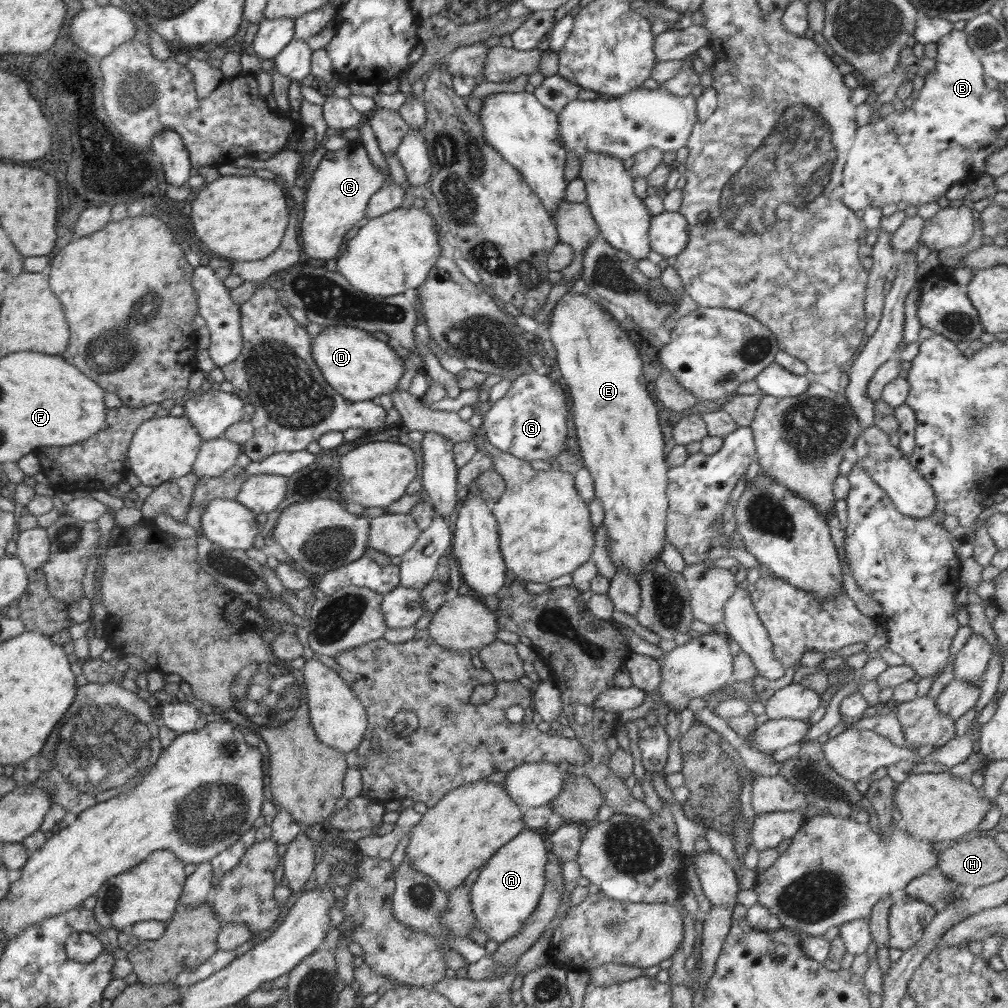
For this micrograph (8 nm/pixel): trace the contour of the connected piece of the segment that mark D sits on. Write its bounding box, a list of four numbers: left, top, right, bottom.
[311,326,404,402]

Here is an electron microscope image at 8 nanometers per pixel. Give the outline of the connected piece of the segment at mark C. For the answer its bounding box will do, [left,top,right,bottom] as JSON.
[299,145,393,260]

